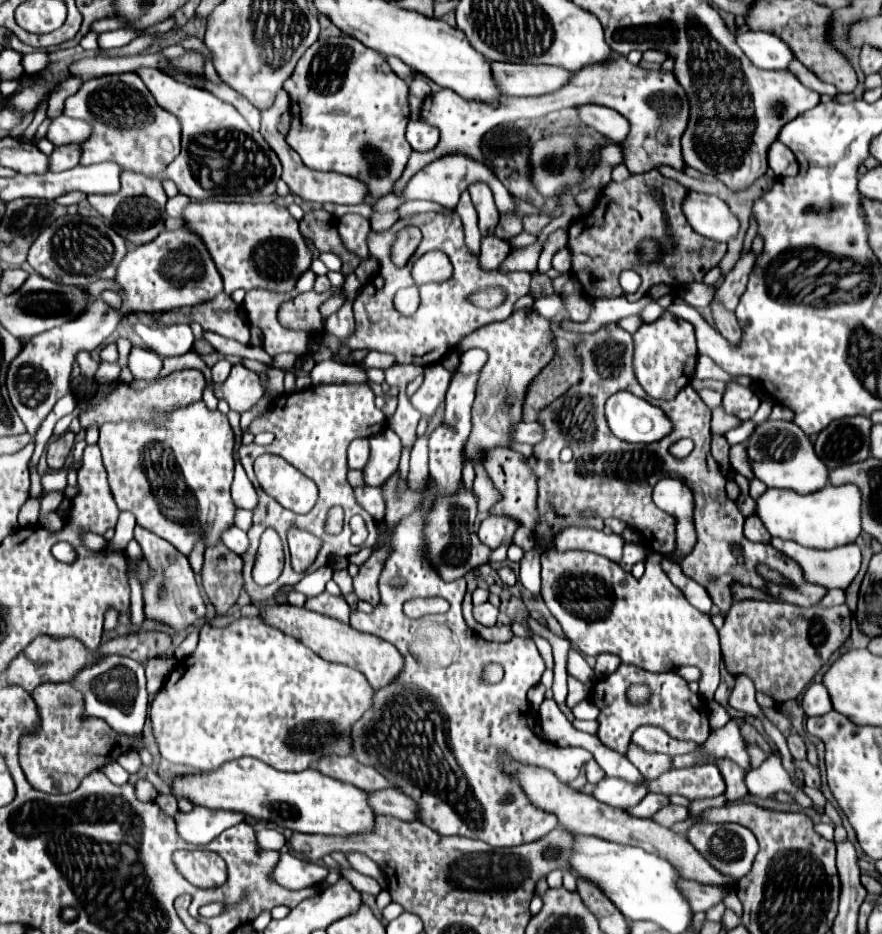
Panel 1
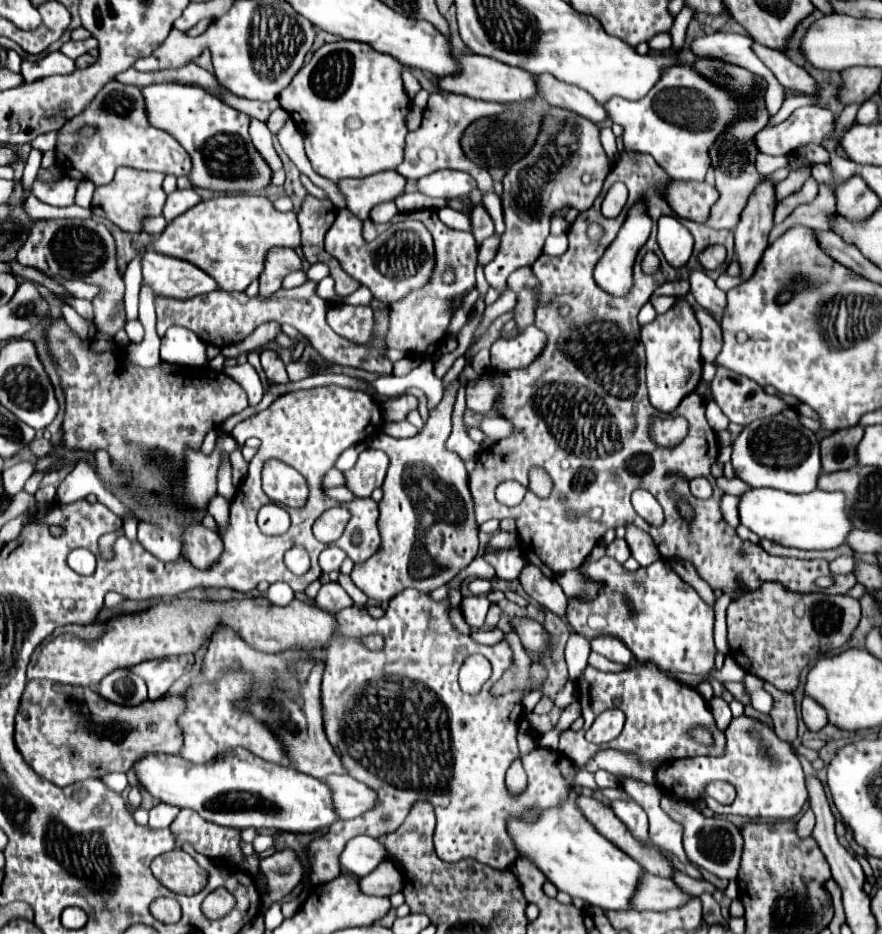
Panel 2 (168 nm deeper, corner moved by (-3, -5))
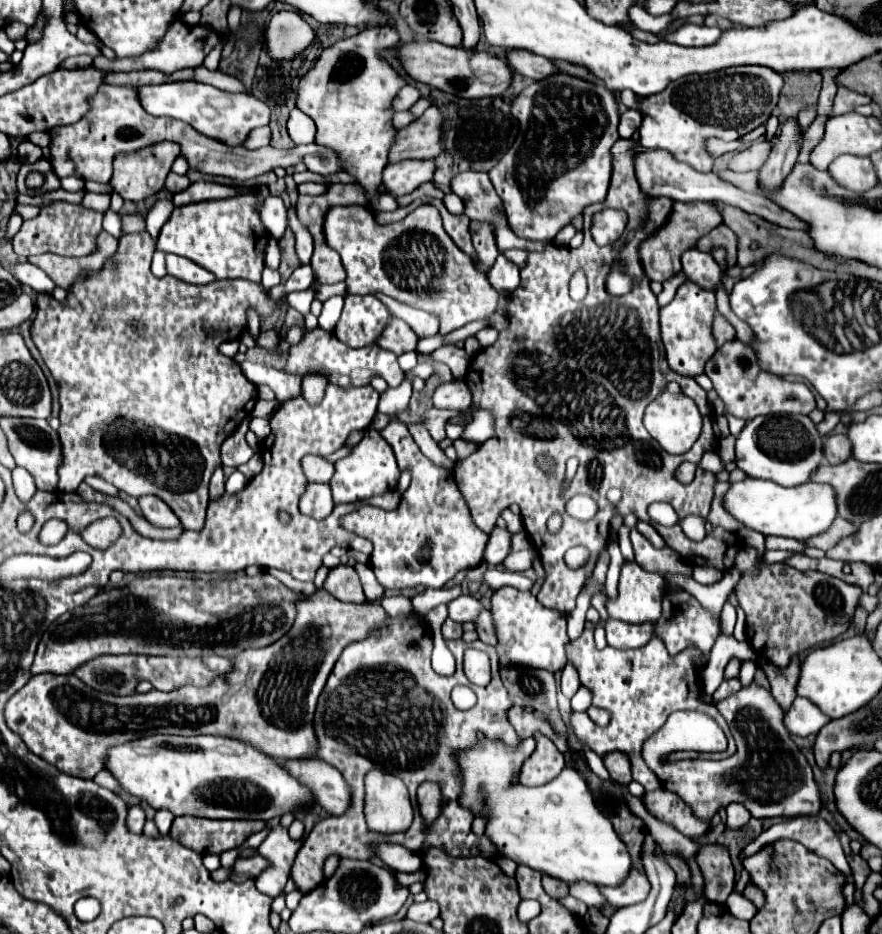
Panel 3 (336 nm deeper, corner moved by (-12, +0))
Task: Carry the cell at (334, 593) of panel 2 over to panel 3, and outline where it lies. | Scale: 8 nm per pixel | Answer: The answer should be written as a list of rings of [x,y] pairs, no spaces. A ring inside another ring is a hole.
[[[340,565],[336,569],[330,569],[328,579],[324,581],[324,589],[332,597],[336,597],[344,603],[364,603],[366,601],[358,575],[356,575],[354,567],[350,567],[350,565]]]

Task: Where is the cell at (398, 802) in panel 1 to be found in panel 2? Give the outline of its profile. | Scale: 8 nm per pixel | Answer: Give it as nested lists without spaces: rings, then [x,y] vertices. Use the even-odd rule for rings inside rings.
[[[331,774],[325,778],[325,784],[331,788],[333,810],[339,820],[351,820],[373,808],[377,796],[363,782],[353,780],[351,776]]]

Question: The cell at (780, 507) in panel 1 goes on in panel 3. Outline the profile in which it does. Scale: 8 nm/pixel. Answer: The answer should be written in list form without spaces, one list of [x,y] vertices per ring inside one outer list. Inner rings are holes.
[[[746,477],[744,481],[730,485],[730,491],[724,497],[724,507],[746,527],[760,531],[762,535],[778,535],[798,541],[806,541],[808,537],[828,531],[838,515],[836,491],[830,485],[820,485],[814,481],[796,487],[780,487],[772,481]]]

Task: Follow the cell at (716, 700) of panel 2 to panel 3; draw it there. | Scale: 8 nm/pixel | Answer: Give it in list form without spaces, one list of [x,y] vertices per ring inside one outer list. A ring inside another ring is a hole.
[[[730,679],[730,681],[722,681],[722,685],[716,689],[716,693],[712,695],[714,701],[720,701],[720,699],[726,699],[728,695],[734,695],[736,691],[740,691],[740,681],[738,679]]]

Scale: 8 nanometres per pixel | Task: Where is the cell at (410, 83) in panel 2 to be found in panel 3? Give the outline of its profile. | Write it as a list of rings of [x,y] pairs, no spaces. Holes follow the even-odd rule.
[[[406,85],[402,91],[400,91],[400,101],[402,101],[402,107],[398,107],[396,111],[404,111],[404,109],[410,109],[416,101],[420,99],[420,91],[416,89],[416,87],[412,87],[412,85]]]

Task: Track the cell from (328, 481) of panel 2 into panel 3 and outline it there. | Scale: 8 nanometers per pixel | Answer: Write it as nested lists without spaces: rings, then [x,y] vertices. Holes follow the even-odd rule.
[[[304,457],[302,459],[302,469],[304,469],[304,475],[308,477],[308,481],[312,483],[328,483],[334,475],[334,463],[322,459],[322,457]]]

